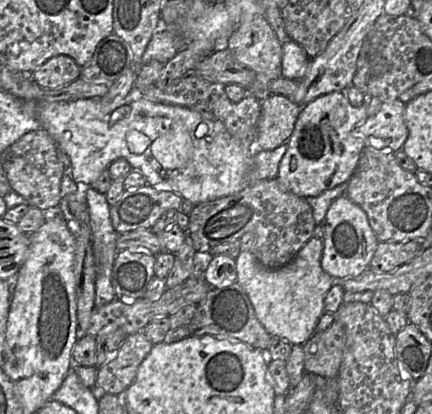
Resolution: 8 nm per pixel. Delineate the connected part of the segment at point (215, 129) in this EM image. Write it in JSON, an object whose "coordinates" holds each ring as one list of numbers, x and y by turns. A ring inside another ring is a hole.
{"coordinates":[[131,95,123,100,106,103,100,99,75,101,37,101,37,119,42,129,53,138,71,160,69,175,78,184,90,186,109,165,119,158,129,162,146,179,146,185,179,194,194,205,239,193,248,186,248,172,254,150,243,146,211,114,201,114,181,106,153,102,144,97,131,101],[129,106,129,113,115,124,110,124,110,115,117,107]]}

